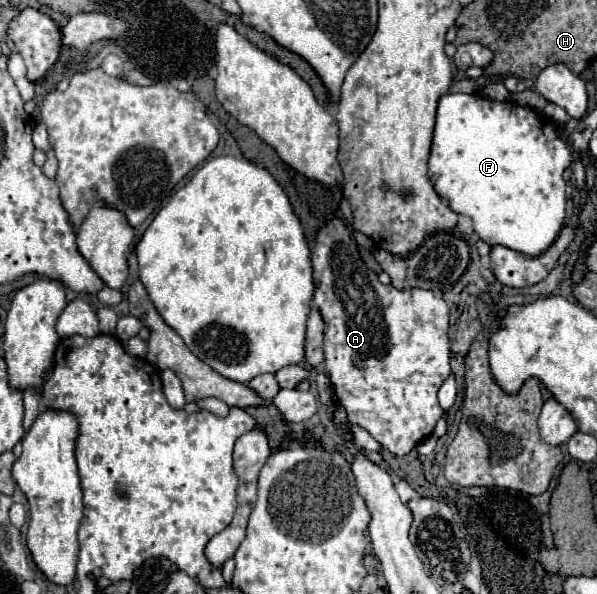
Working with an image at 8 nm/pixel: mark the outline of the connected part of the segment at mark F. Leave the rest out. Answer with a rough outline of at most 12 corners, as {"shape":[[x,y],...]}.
{"shape":[[438,99],[428,177],[488,245],[566,219],[572,153],[530,107]]}

